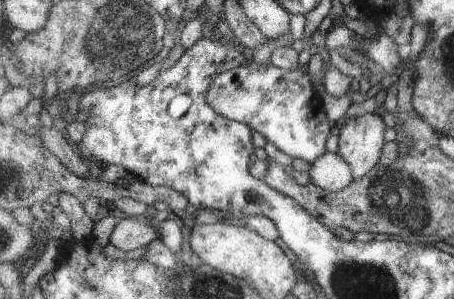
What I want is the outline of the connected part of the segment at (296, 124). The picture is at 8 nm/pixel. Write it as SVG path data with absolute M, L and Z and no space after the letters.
M246 62L219 75L207 99L223 117L246 123L291 158L303 159L312 166L328 152L327 141L333 133L331 121L325 117L311 76L303 67L287 71L271 62Z

